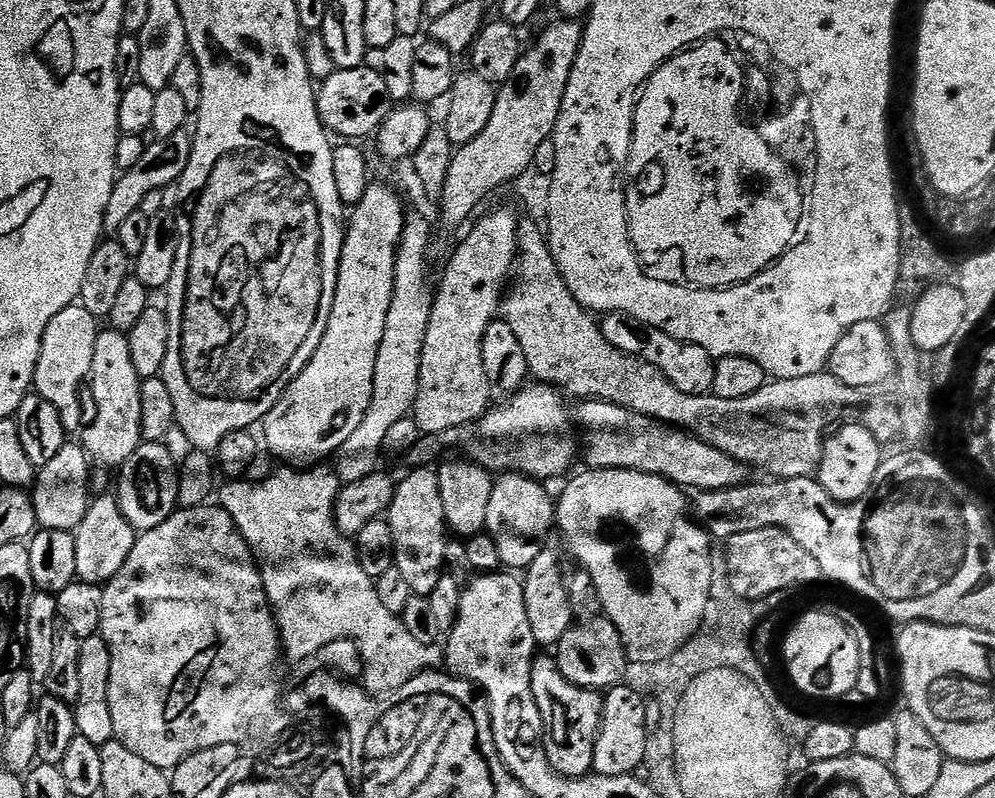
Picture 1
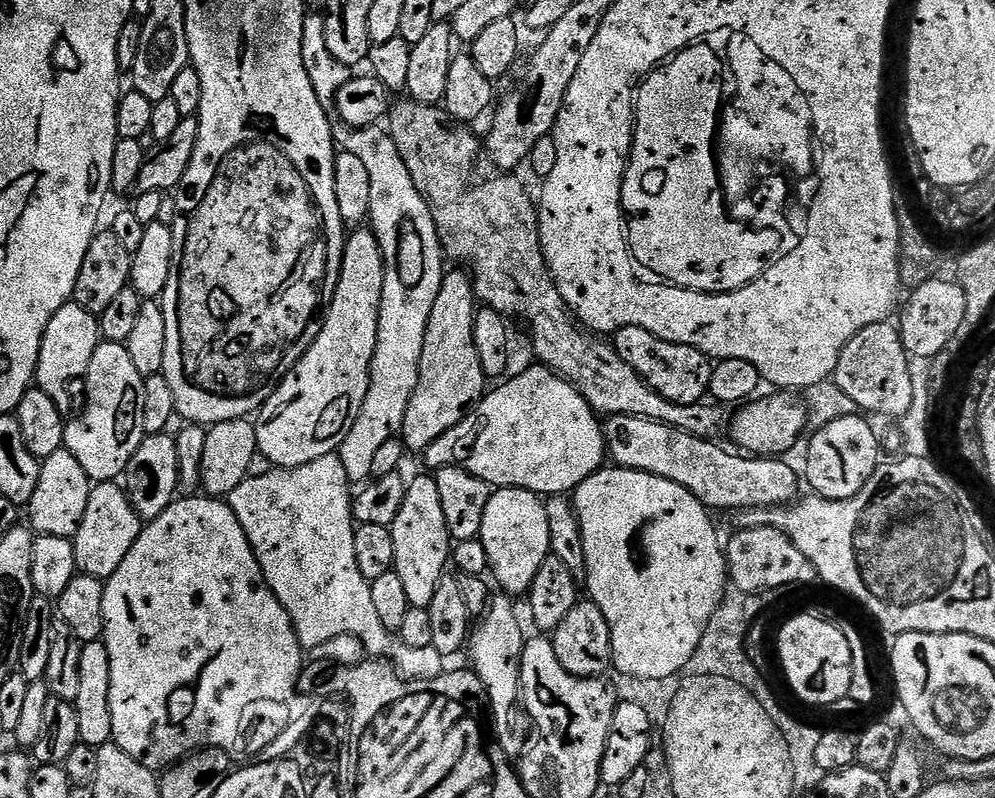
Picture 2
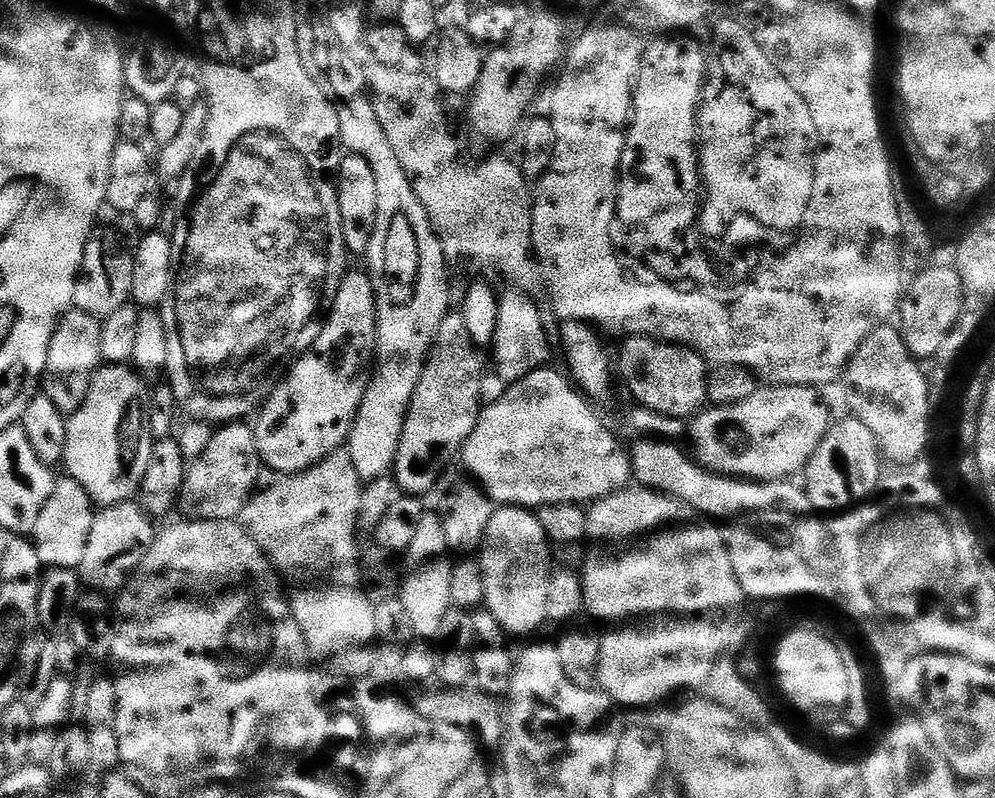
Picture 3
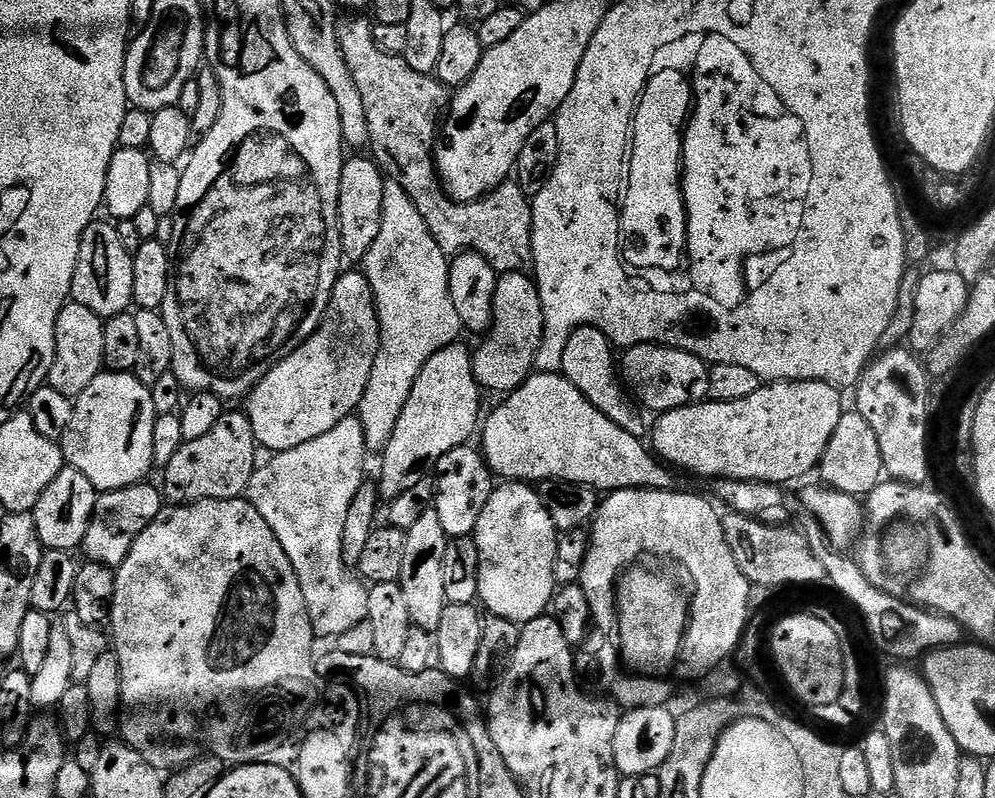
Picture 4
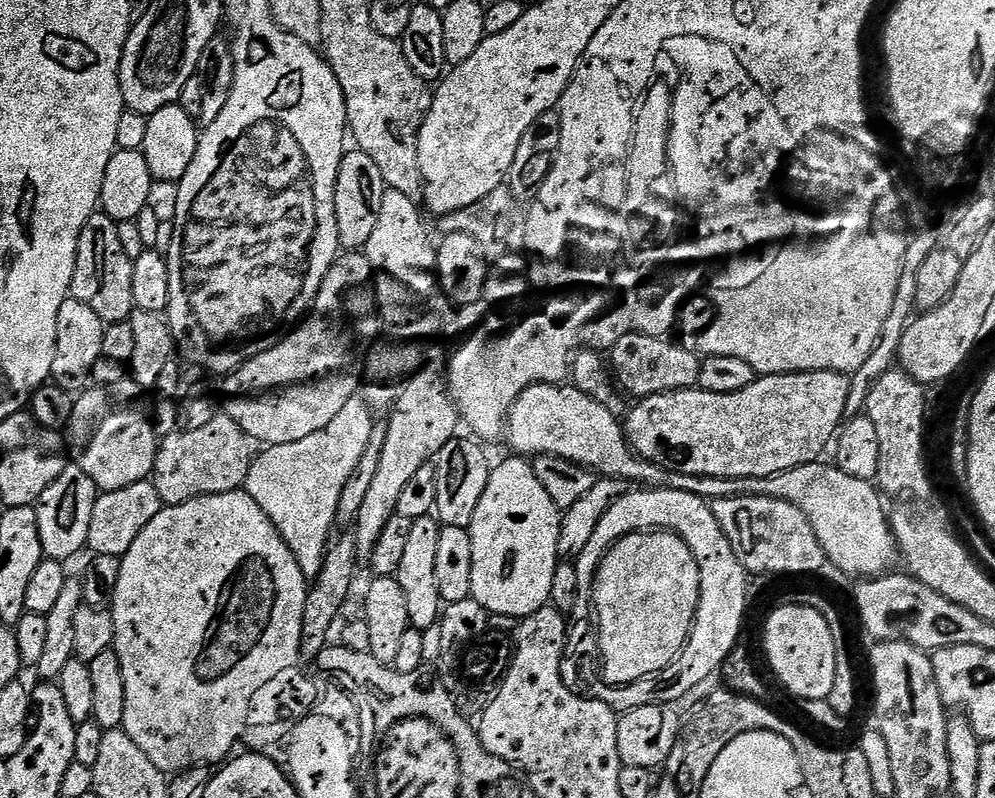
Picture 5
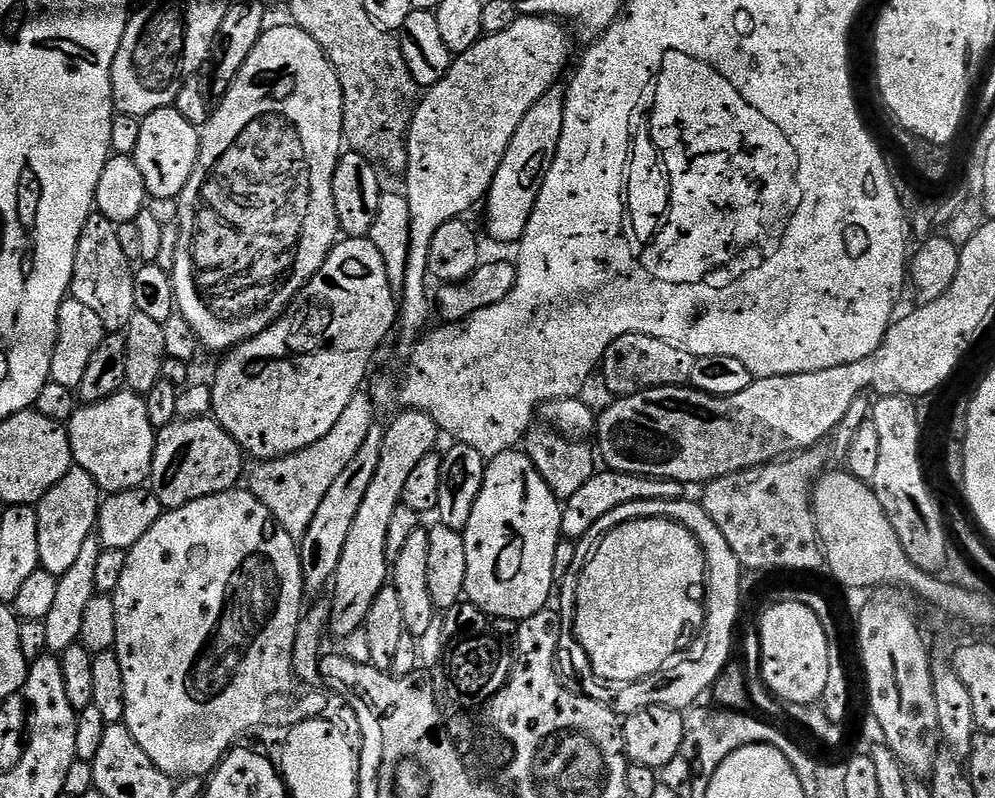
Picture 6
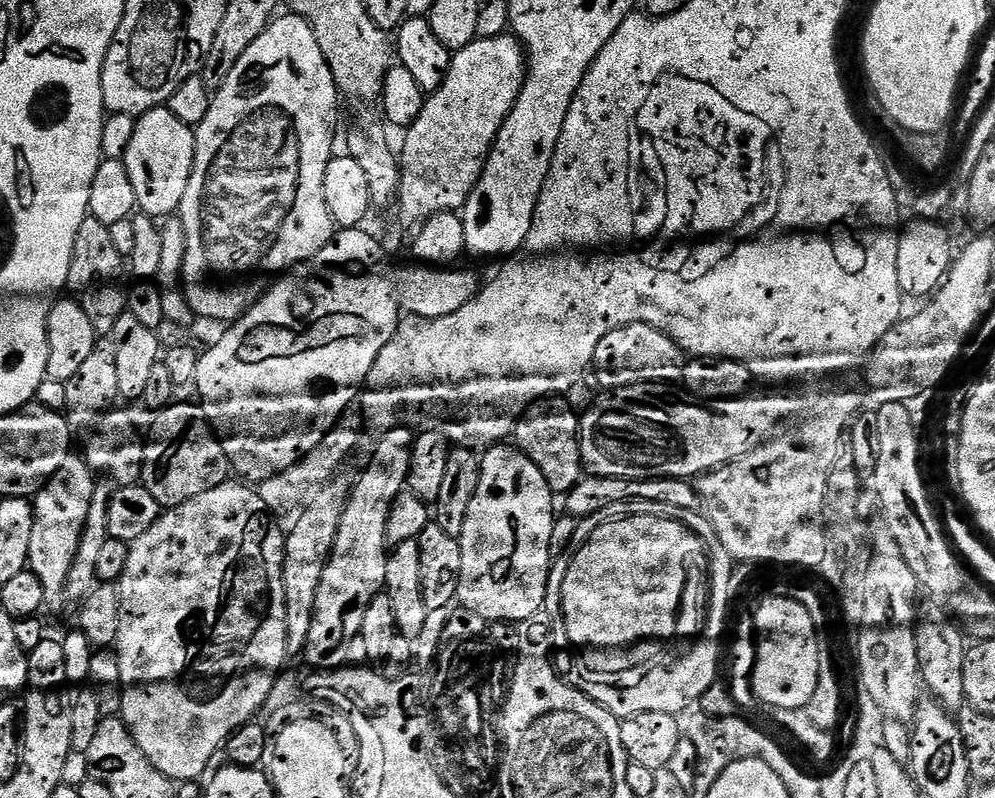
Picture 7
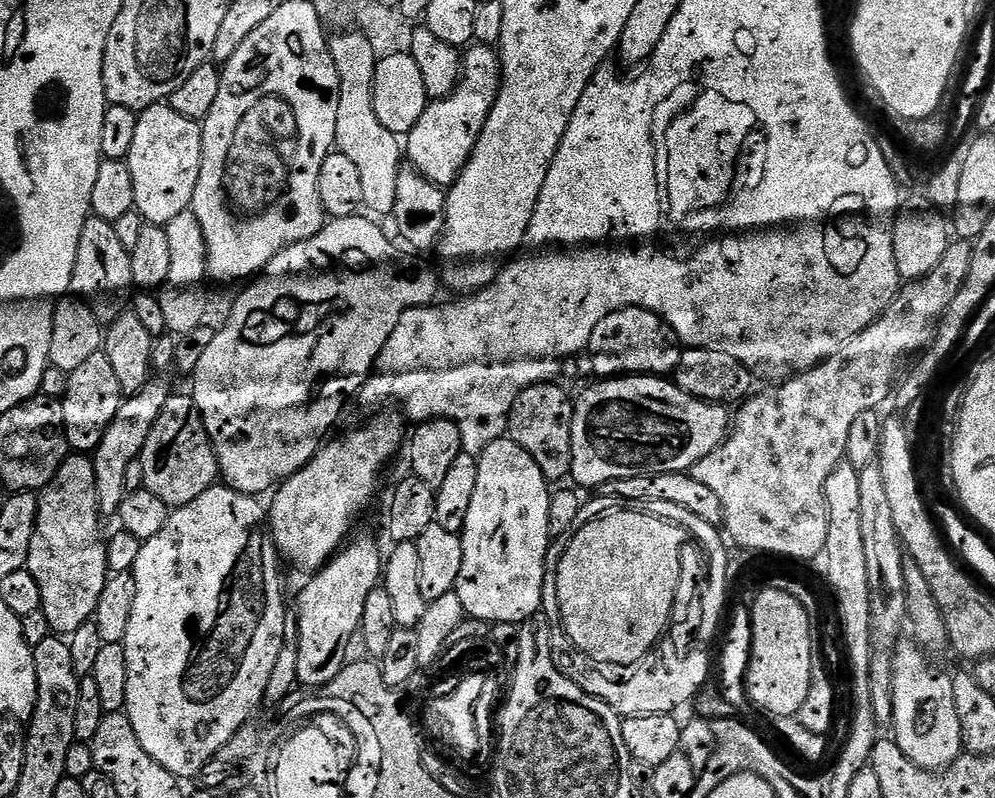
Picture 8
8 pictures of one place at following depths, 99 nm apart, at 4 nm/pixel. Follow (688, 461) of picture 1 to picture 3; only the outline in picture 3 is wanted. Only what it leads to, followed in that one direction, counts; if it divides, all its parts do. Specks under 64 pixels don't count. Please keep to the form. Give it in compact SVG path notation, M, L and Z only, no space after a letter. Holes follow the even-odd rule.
M640 438L636 445L631 445L632 470L635 479L641 485L663 490L682 500L687 500L699 513L710 518L717 518L725 512L728 516L744 516L747 512L796 512L808 504L808 493L803 483L792 478L777 478L775 480L758 480L733 474L725 474L705 466L699 459L687 456L682 449L668 438Z

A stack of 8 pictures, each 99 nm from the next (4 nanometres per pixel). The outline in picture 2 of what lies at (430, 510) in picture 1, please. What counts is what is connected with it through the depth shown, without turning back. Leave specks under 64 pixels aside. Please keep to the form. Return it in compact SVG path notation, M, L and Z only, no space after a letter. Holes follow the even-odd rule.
M435 475L411 477L408 480L408 493L402 502L402 510L398 510L398 518L390 525L394 538L394 571L402 578L402 586L406 589L406 598L413 608L426 608L434 602L434 590L438 590L438 582L446 575L450 564L450 537L446 526L446 514L442 514L442 497L438 495Z

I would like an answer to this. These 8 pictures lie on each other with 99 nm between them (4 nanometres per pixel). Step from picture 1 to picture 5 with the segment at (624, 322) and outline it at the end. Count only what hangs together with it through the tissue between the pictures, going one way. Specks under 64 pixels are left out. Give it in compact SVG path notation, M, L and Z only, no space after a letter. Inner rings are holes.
M640 332L622 338L610 350L610 371L615 383L629 397L657 396L663 392L681 392L695 388L700 382L701 357L685 348L683 343L658 336L644 336Z

